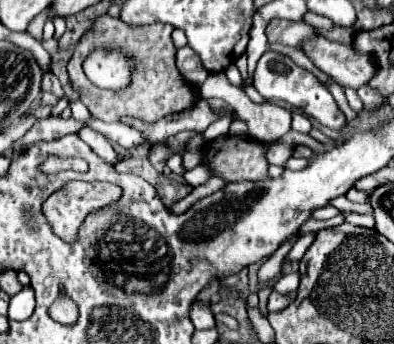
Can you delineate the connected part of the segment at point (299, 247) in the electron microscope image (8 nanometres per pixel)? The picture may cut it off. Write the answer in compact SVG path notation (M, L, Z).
M316 231L314 233L306 233L306 235L302 235L296 243L294 243L294 247L292 247L292 251L288 253L288 257L290 259L300 259L304 253L306 253L306 249L312 245L312 241L316 239Z

